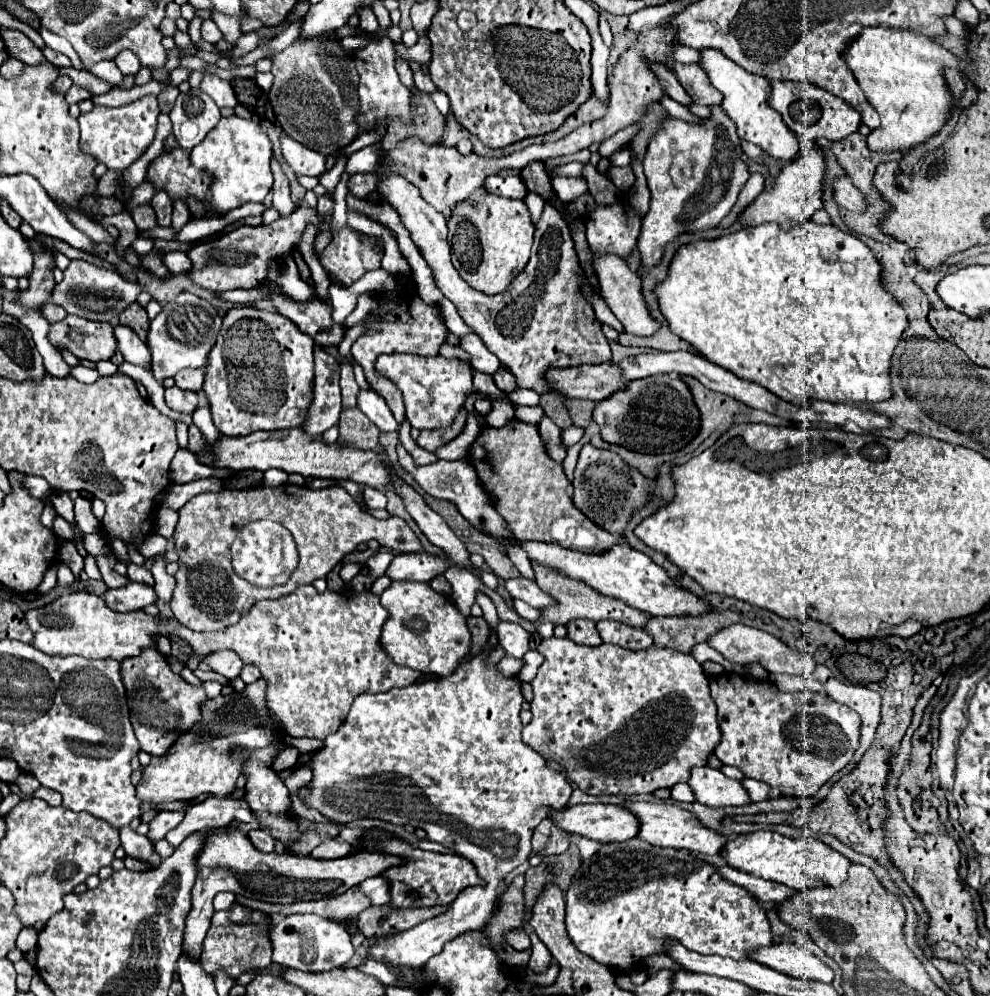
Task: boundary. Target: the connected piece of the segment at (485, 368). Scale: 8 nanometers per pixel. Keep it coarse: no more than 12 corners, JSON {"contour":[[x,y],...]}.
{"contour":[[461,338],[461,348],[471,354],[471,366],[493,376],[499,370],[497,356],[477,338]]}

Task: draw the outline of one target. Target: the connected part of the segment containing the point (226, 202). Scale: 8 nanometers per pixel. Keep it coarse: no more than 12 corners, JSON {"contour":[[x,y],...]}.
{"contour":[[221,118],[191,150],[215,178],[221,214],[265,200],[271,140],[259,122]]}

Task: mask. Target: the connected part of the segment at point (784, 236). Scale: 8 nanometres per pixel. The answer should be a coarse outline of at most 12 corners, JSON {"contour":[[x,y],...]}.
{"contour":[[857,236],[679,248],[671,330],[785,402],[875,404],[909,326]]}

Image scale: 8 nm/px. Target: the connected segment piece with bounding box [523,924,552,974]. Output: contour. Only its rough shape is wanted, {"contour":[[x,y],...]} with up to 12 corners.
{"contour":[[525,924],[531,941],[532,954],[528,968],[545,972],[552,956],[539,940],[535,930]]}

